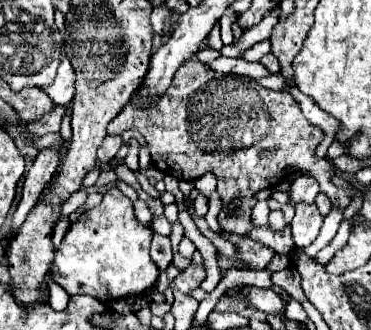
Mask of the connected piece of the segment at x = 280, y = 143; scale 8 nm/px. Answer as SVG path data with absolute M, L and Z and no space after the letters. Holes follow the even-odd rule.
M191 57L187 63L181 65L181 69L177 69L177 75L173 77L171 87L165 91L157 105L143 107L140 101L127 103L123 107L123 111L109 123L107 133L121 135L127 129L137 129L139 133L143 133L147 137L151 163L165 175L171 175L179 181L193 181L207 171L215 173L219 179L217 191L223 197L219 225L223 225L223 229L231 231L231 233L251 235L251 225L253 225L251 209L255 205L255 193L259 193L261 189L267 189L267 187L275 187L277 183L293 177L295 173L315 177L319 181L323 193L339 209L345 209L353 197L355 185L351 185L347 189L335 187L331 179L337 175L337 171L329 165L327 159L321 159L321 161L315 159L315 147L321 143L323 131L303 117L301 107L293 95L263 89L257 81L253 81L249 77L213 73L203 63L199 63L195 57ZM239 195L245 197L245 211L243 213L235 211L233 219L231 219L229 213L225 211L225 207L233 205L233 199L237 199Z

